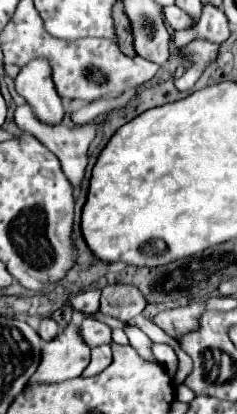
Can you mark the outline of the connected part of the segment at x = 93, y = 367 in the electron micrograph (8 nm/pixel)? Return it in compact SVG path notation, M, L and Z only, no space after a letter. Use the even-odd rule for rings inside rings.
M97 346L91 350L91 362L85 368L83 376L95 376L99 372L103 372L107 366L111 364L111 346Z

